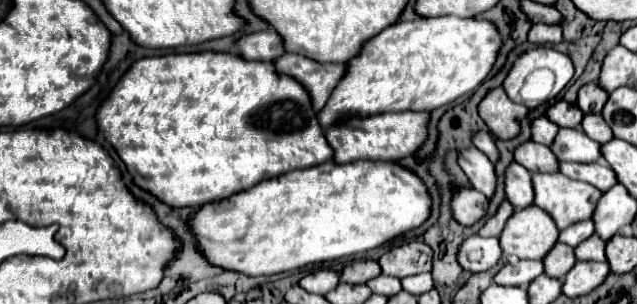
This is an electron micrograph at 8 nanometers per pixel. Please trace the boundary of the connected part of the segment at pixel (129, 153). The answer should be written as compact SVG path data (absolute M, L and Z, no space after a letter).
M203 51L203 53L169 53L163 57L145 57L135 61L125 75L119 79L119 83L109 91L107 99L99 105L99 109L95 111L95 119L97 119L97 129L103 135L105 141L109 141L117 155L121 157L121 161L125 163L133 183L145 191L149 191L153 197L157 197L159 201L163 201L165 205L171 207L201 207L209 201L217 201L217 199L225 199L233 193L245 191L253 185L257 185L259 181L283 175L287 171L295 171L295 169L307 169L307 167L315 167L321 163L327 163L333 159L333 149L329 147L319 121L315 117L315 111L311 107L311 99L307 97L307 91L303 89L303 85L299 85L299 81L279 73L275 69L275 65L271 61L245 61L239 55L233 53L213 53L213 51Z

